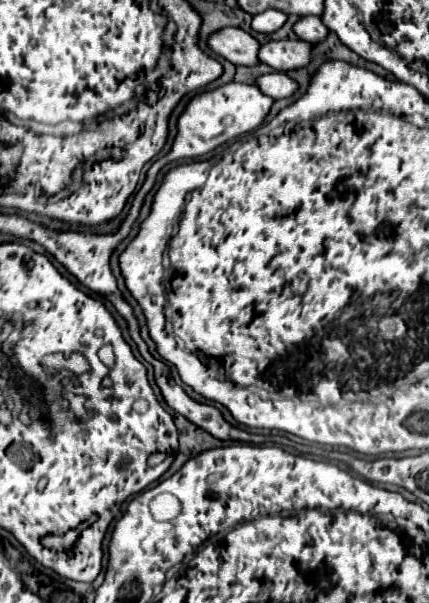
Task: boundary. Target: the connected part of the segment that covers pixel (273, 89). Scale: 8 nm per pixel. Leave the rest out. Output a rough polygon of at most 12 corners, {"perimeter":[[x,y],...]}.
{"perimeter":[[283,72],[259,76],[255,86],[273,100],[287,98],[297,82]]}

